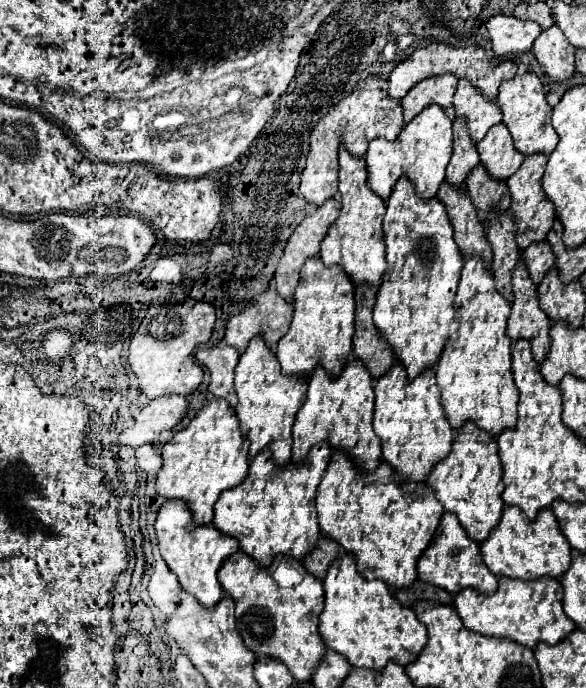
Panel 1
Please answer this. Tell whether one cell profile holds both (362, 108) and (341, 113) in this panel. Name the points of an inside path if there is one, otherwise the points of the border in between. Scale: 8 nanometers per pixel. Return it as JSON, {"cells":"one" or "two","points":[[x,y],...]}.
{"cells":"one","points":[[345,115]]}

